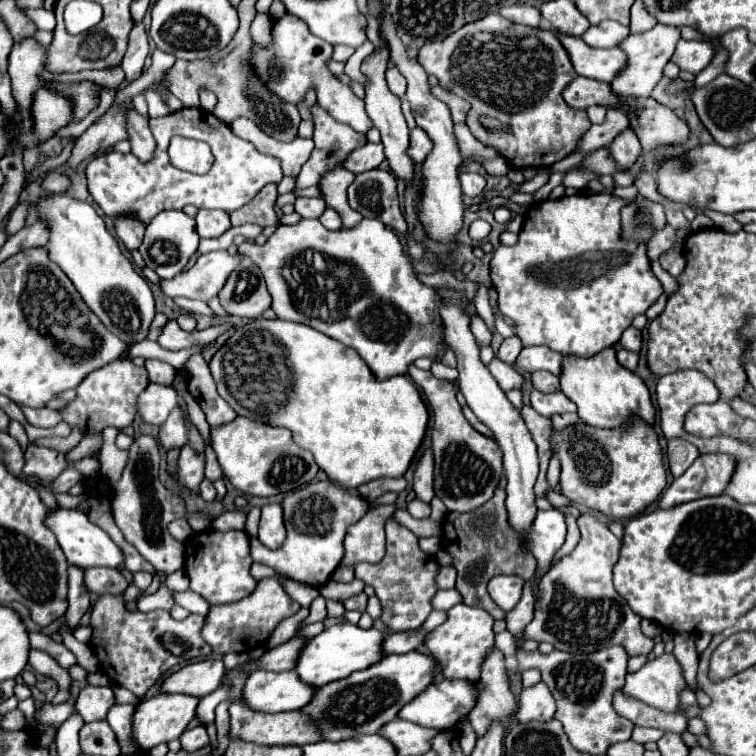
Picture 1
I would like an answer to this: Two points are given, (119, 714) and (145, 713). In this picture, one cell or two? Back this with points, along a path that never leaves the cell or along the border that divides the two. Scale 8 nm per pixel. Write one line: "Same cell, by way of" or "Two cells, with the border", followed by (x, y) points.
Two cells, with the border (135, 706), (134, 716), (132, 717), (130, 741), (134, 744), (134, 747), (136, 747), (138, 753)

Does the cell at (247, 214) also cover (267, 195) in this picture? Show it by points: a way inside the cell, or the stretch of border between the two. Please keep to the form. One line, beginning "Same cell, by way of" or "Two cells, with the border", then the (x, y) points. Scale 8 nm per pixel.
Same cell, by way of (259, 205)

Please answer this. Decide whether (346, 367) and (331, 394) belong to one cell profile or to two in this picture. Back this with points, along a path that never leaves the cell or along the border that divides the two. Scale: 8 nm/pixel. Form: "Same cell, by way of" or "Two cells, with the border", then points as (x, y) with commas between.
Same cell, by way of (341, 381)

